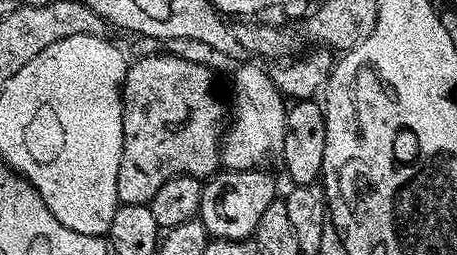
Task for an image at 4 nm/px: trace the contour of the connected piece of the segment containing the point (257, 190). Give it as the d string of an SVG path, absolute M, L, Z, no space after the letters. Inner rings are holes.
M267 169L250 171L220 170L203 184L198 218L205 225L211 239L251 239L257 229L257 221L265 209L277 197L275 179Z

